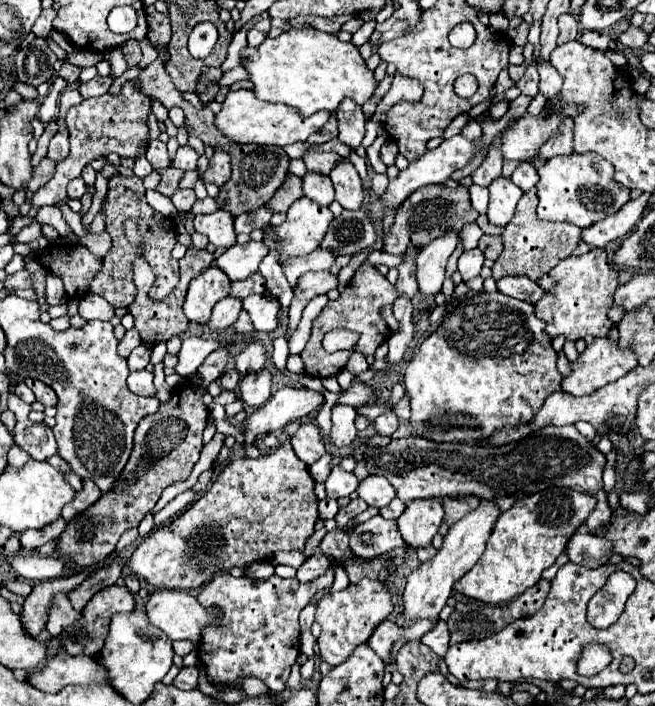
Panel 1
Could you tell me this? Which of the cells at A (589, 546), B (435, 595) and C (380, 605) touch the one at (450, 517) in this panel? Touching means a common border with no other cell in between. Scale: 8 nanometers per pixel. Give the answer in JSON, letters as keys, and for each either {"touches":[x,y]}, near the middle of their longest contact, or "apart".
{"A":"apart","B":{"touches":[466,513]},"C":"apart"}

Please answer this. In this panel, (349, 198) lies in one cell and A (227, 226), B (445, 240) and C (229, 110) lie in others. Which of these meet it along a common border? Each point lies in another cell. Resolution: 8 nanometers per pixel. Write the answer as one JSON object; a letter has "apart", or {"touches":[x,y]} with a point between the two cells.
{"A":"apart","B":"apart","C":"apart"}

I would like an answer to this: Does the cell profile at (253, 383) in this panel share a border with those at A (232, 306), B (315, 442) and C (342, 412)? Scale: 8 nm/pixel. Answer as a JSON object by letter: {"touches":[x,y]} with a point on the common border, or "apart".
{"A":"apart","B":"apart","C":"apart"}

